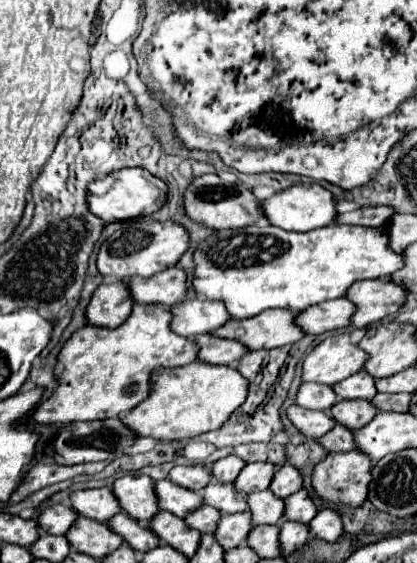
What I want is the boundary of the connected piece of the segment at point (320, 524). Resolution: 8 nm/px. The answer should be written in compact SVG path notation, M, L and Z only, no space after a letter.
M323 508L311 522L311 536L327 540L327 542L337 542L343 534L343 520L341 514L333 508Z

